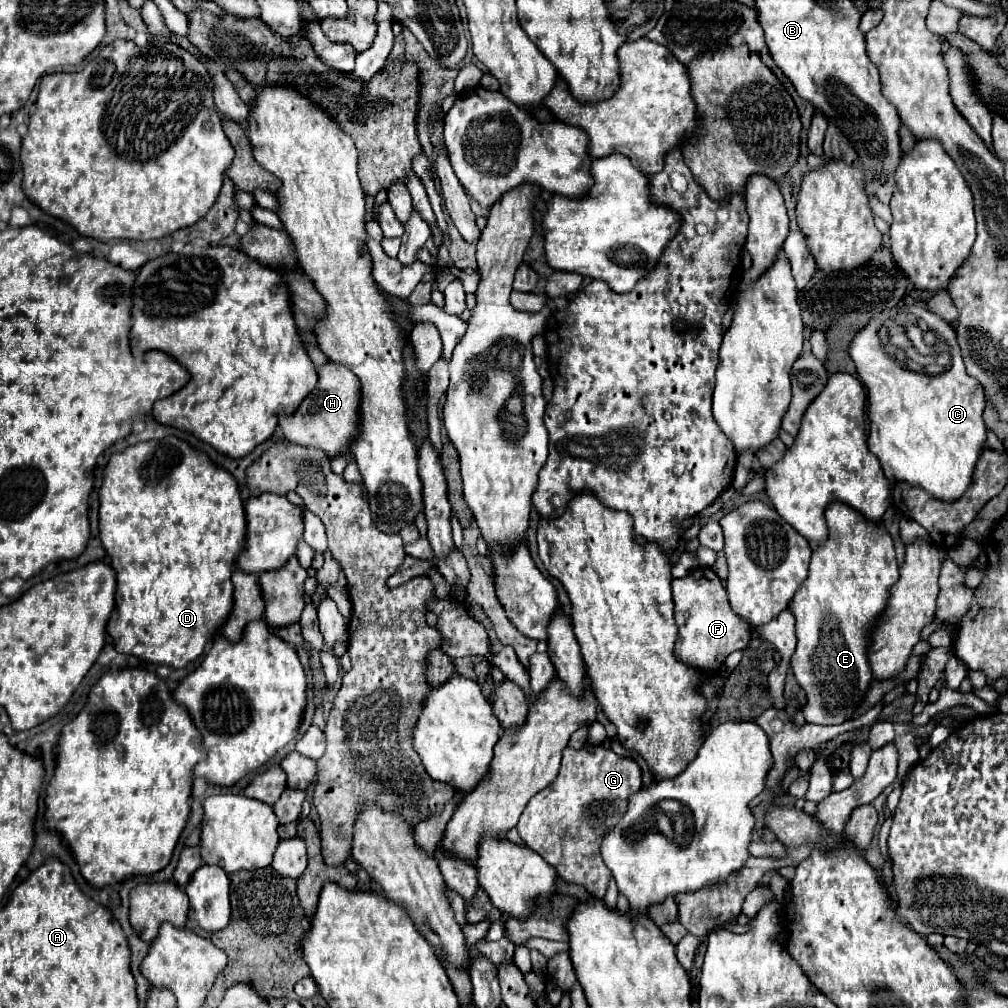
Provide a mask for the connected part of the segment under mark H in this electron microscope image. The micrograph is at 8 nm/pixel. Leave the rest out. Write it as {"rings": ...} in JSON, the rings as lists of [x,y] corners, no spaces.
{"rings":[[[329,361],[317,373],[319,373],[317,389],[301,403],[301,407],[291,417],[283,417],[279,421],[279,427],[281,427],[281,431],[289,443],[295,443],[301,447],[317,447],[329,459],[333,459],[335,455],[343,455],[343,453],[351,455],[351,445],[357,439],[357,435],[361,433],[361,383],[349,369],[345,369],[333,361]]]}

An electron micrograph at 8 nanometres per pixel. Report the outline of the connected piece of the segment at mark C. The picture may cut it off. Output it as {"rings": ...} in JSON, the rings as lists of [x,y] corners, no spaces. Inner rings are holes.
{"rings":[[[901,305],[875,313],[869,325],[855,335],[849,353],[869,395],[867,445],[881,461],[885,477],[919,487],[941,501],[961,499],[973,481],[975,465],[987,445],[987,427],[983,423],[985,397],[981,385],[965,371],[953,325],[937,319],[925,307]]]}

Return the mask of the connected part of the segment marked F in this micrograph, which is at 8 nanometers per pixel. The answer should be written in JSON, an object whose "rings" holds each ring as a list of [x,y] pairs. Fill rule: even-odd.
{"rings":[[[701,569],[683,579],[675,579],[673,599],[675,621],[679,625],[677,655],[685,663],[699,671],[717,671],[717,665],[725,665],[729,653],[749,645],[751,623],[731,609],[723,581],[715,575],[713,569]]]}

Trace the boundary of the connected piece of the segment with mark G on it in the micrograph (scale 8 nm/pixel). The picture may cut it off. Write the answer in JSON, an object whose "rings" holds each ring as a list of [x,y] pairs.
{"rings":[[[597,745],[593,749],[567,747],[563,751],[559,775],[549,787],[545,787],[541,793],[537,793],[531,799],[531,803],[525,807],[517,823],[517,831],[527,847],[537,851],[549,865],[557,869],[561,879],[583,885],[591,895],[605,895],[607,885],[613,875],[601,859],[601,843],[605,839],[605,833],[611,831],[619,823],[619,819],[625,815],[629,797],[635,795],[639,789],[641,789],[641,769],[633,759],[613,753],[607,745]]]}

